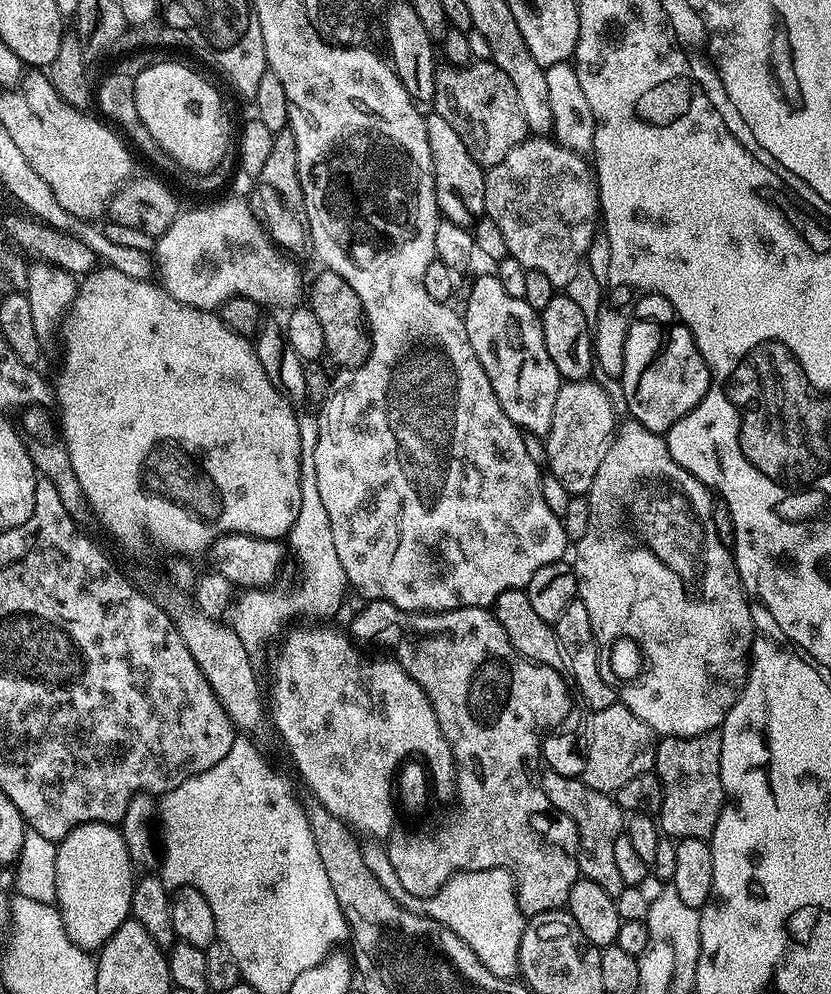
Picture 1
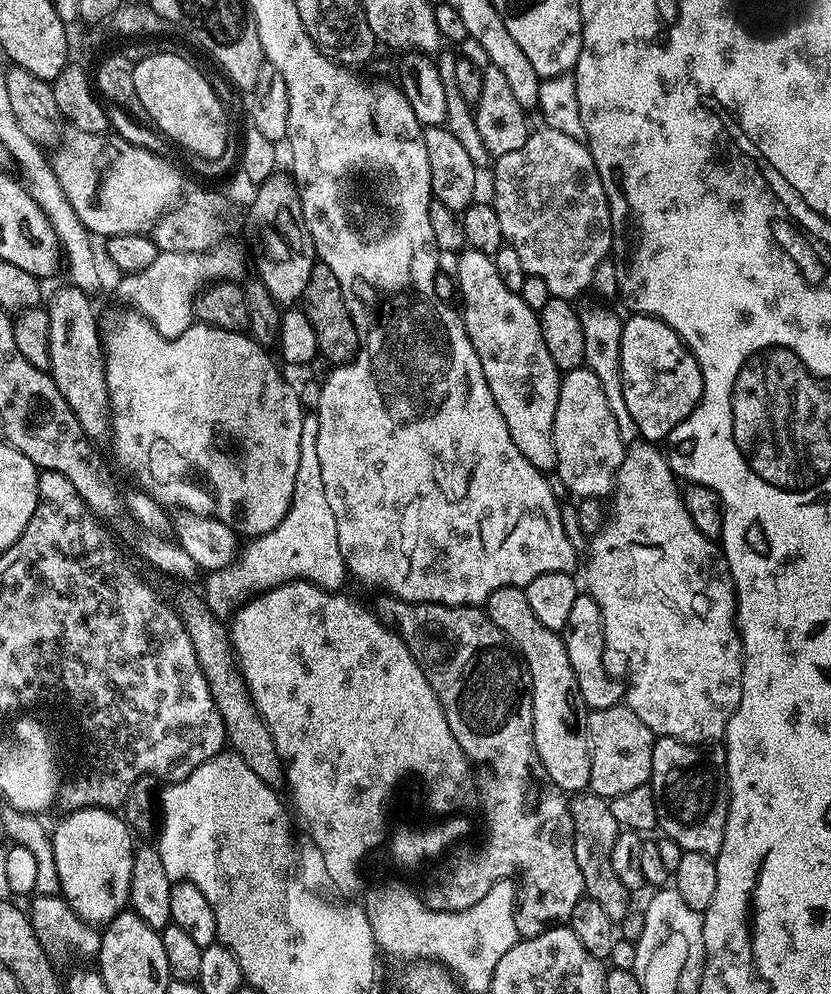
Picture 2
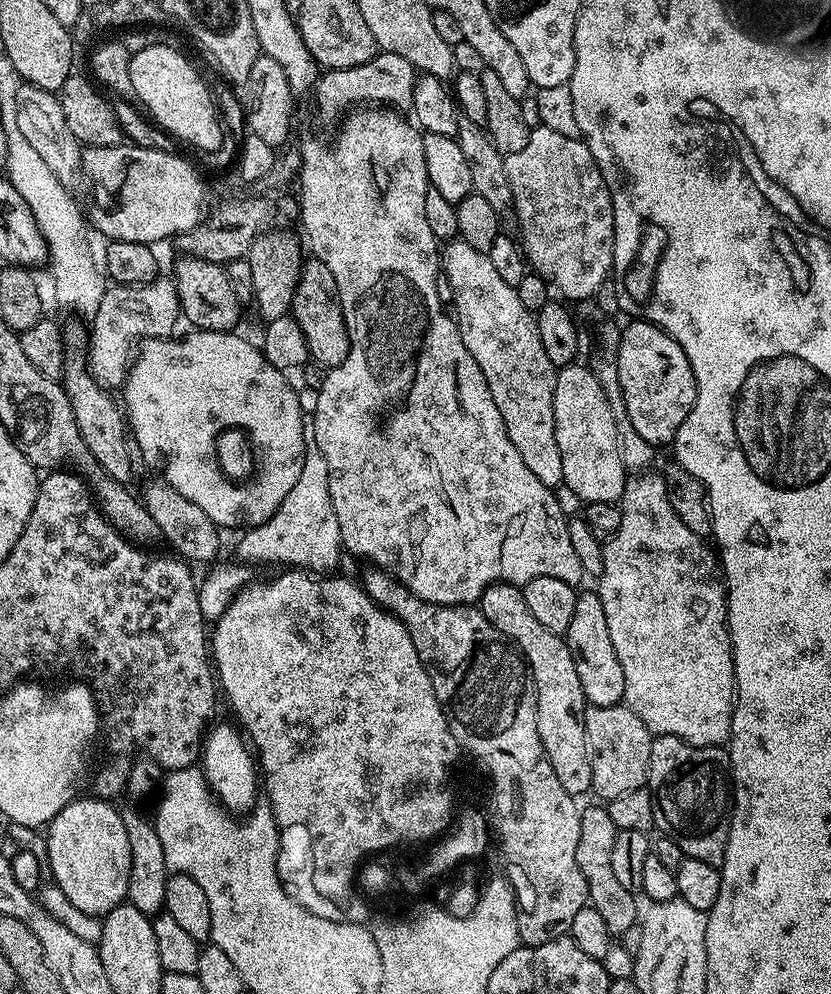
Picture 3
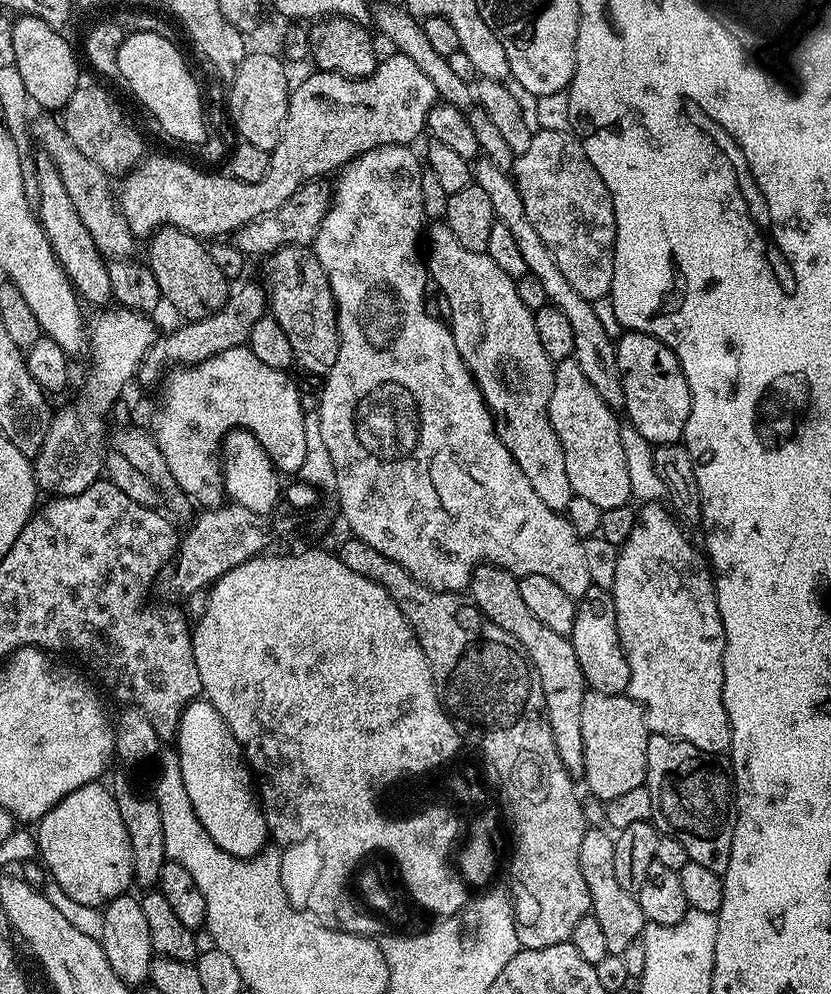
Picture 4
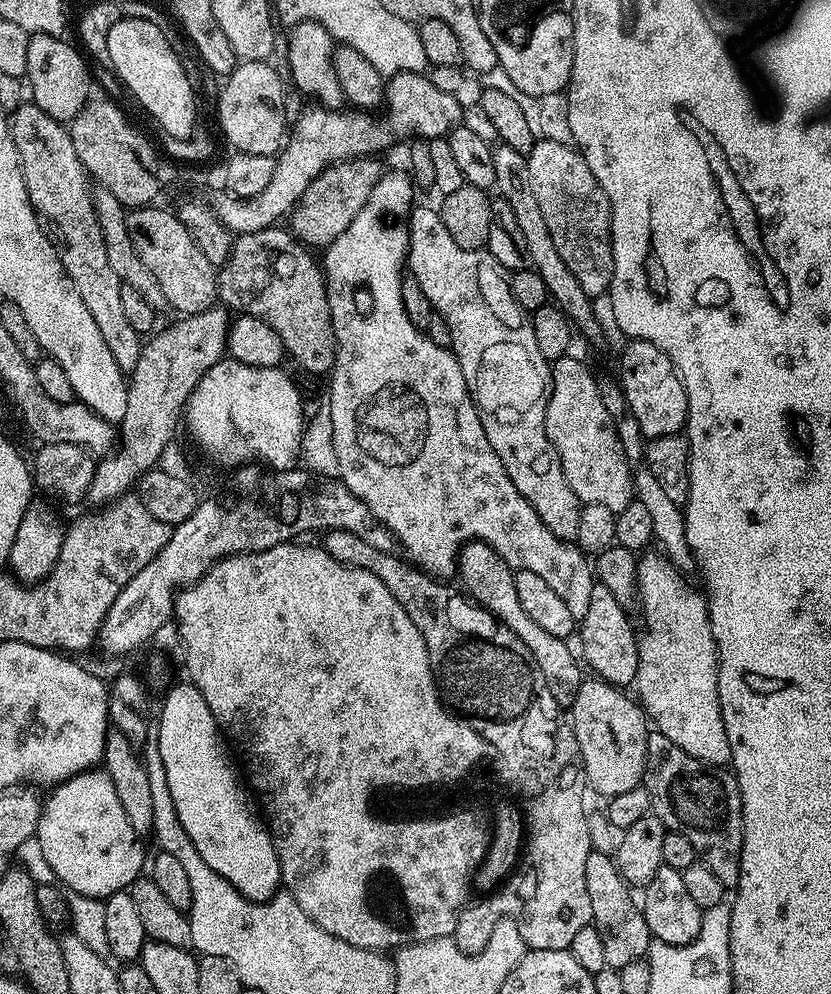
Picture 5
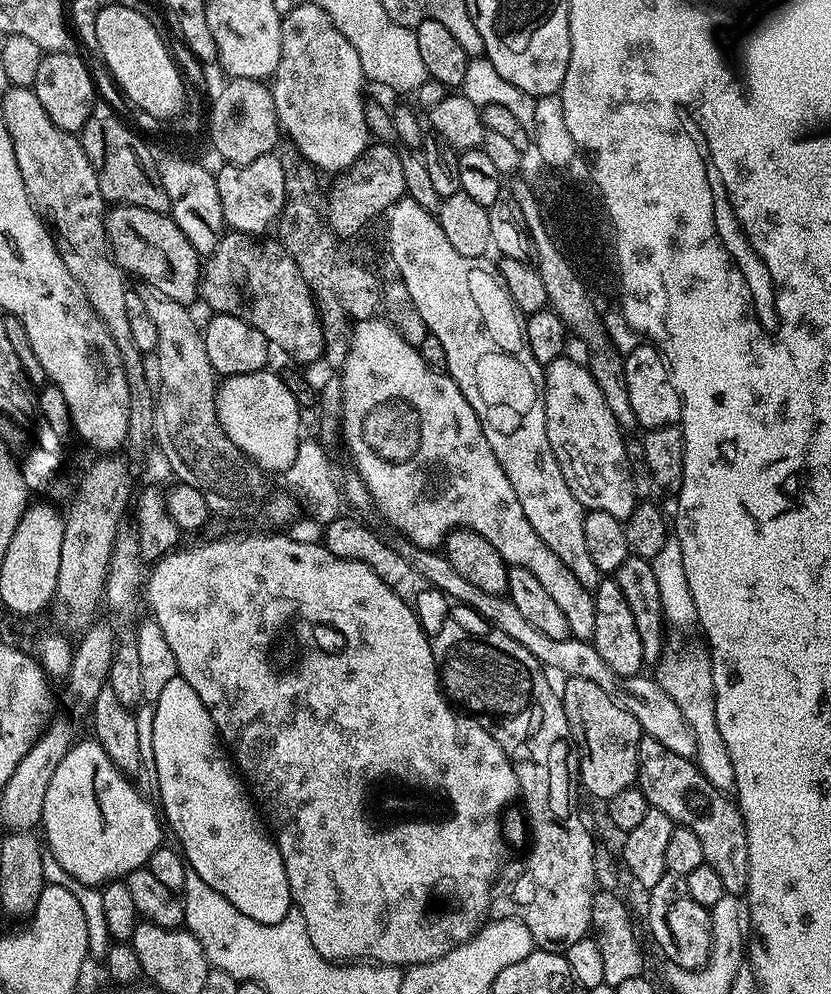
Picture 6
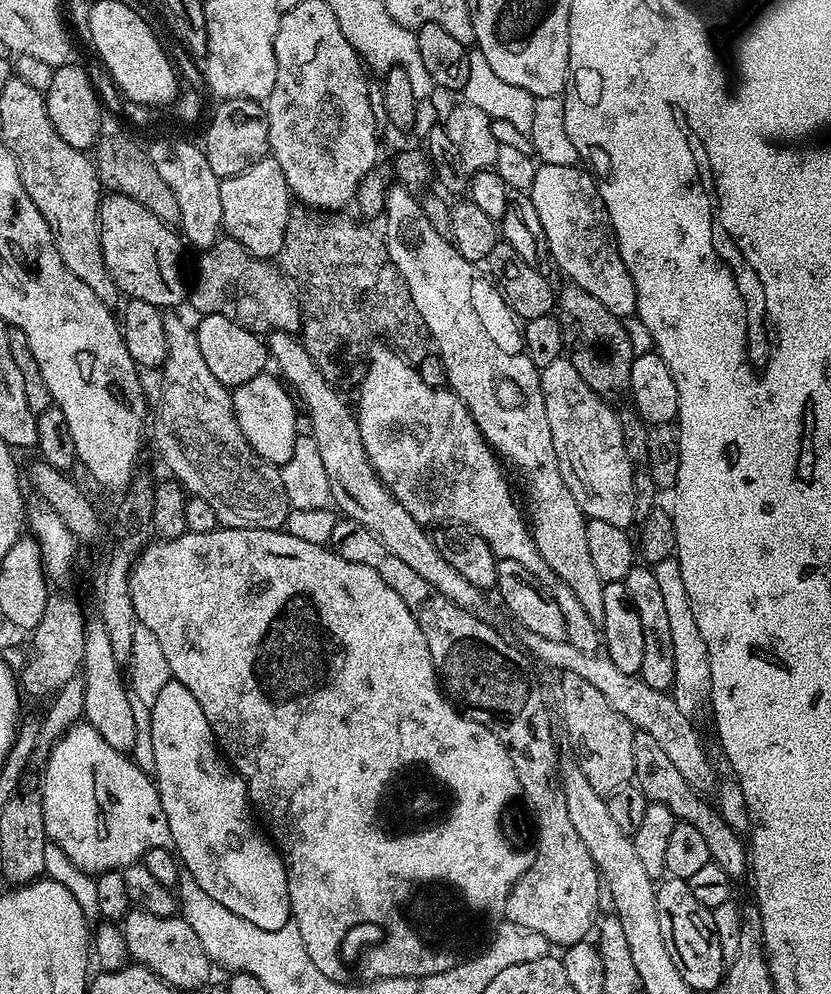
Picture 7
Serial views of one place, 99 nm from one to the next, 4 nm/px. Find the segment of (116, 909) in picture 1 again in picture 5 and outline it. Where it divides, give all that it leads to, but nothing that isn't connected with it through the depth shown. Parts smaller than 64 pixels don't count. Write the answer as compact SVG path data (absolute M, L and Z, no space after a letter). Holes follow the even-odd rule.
M103 770L79 772L63 784L55 785L49 792L52 793L46 796L40 809L40 821L35 836L42 844L42 854L54 870L57 881L68 892L86 894L90 898L102 901L116 892L131 889L132 883L145 871L146 856L144 860L141 837L136 835L134 826L130 826L126 810L122 810L122 802L118 802L114 782L110 782L108 773Z

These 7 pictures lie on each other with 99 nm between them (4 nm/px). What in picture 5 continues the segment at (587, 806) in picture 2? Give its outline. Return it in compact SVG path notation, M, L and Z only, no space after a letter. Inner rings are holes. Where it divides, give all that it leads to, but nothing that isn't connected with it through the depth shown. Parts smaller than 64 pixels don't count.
M594 850L586 858L586 890L590 894L592 911L591 927L602 934L602 947L606 953L609 968L621 969L630 966L630 962L647 957L648 946L654 937L646 926L641 905L632 901L633 889L622 878L615 859L600 850Z

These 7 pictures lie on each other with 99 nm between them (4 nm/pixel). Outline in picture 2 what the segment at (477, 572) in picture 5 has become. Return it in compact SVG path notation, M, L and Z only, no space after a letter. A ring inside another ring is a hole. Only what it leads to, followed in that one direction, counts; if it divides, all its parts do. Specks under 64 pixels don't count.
M502 586L490 594L482 611L502 630L509 644L516 649L528 670L532 685L532 733L538 758L554 782L566 794L579 794L590 782L590 742L588 741L588 712L580 696L570 658L566 654L561 633L542 626L534 614L523 588Z

